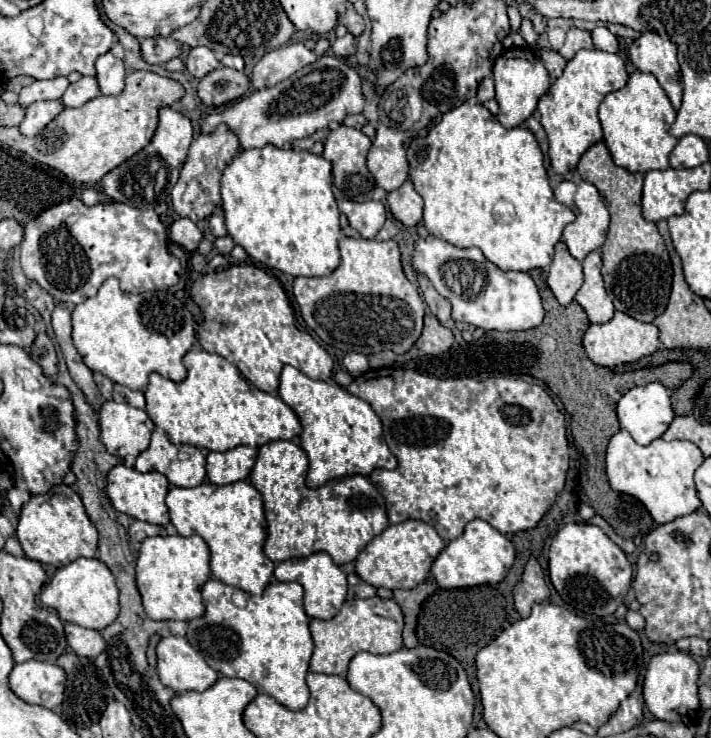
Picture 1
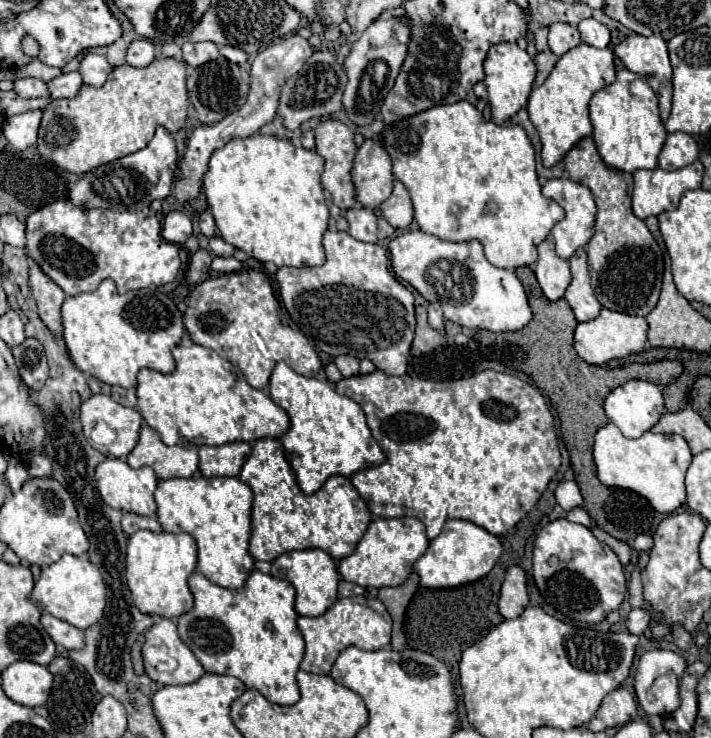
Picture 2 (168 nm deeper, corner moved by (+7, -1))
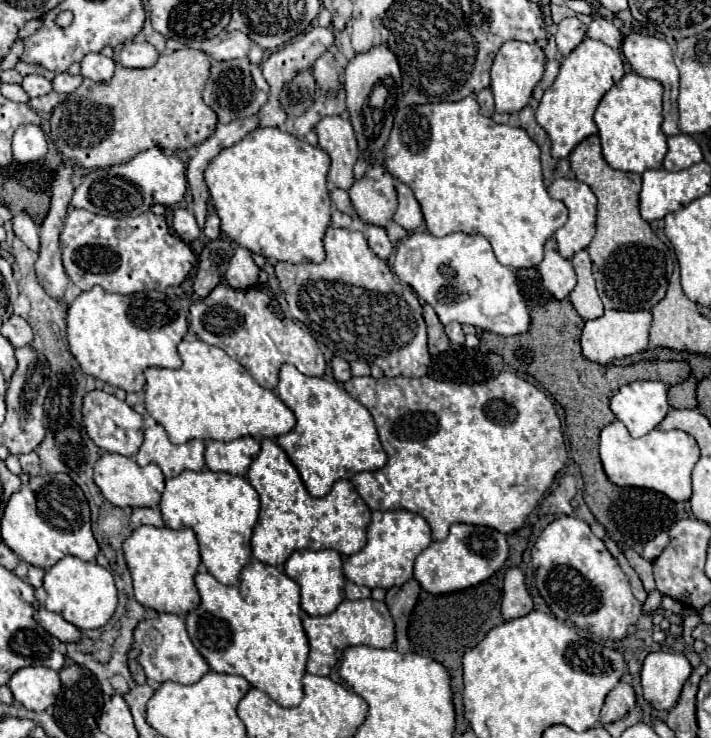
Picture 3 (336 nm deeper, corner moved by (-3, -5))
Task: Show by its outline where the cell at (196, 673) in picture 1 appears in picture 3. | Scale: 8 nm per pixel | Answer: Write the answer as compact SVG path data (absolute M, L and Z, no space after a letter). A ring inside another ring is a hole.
M158 614L156 618L140 620L134 628L134 642L140 646L138 664L144 668L144 674L156 682L180 682L180 684L192 684L198 682L210 668L204 656L194 648L186 634L184 620L176 614Z

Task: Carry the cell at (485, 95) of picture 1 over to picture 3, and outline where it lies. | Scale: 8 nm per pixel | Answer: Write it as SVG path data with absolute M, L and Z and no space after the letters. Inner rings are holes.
M484 88L482 92L478 92L476 100L478 100L480 110L482 110L484 116L492 116L494 114L494 98L492 98L492 90L490 88Z

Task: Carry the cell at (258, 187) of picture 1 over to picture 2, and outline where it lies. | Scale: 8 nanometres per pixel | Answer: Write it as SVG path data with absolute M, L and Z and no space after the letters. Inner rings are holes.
M254 134L244 140L230 140L210 158L204 176L204 192L212 208L216 226L226 242L246 252L260 262L274 262L280 266L322 266L326 262L322 238L328 230L328 206L322 192L320 176L324 172L324 158L312 150L296 148L290 140Z

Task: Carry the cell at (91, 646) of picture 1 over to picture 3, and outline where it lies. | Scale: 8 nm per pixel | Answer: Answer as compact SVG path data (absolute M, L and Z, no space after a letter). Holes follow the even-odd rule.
M44 606L38 608L38 612L34 614L34 620L36 620L44 630L48 630L52 636L56 636L56 638L58 638L60 642L64 642L64 644L70 644L70 642L78 642L78 640L80 640L80 630L78 630L74 624L66 622L60 614L50 612L50 610L46 610Z

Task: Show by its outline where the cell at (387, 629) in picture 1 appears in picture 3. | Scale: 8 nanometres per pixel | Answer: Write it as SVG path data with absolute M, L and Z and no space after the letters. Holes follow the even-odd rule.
M372 598L364 600L344 600L332 614L326 616L308 616L302 614L302 624L310 642L310 654L306 670L318 676L328 676L340 654L348 646L366 644L372 648L392 648L394 644L394 622L384 602Z

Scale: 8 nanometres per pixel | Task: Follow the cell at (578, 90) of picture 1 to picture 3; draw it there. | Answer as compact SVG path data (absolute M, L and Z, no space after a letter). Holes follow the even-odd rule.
M584 38L560 64L560 72L554 84L544 92L538 110L536 122L548 132L552 140L552 156L568 158L568 154L588 136L596 134L594 110L602 96L624 76L624 62L618 50L608 44L592 38Z

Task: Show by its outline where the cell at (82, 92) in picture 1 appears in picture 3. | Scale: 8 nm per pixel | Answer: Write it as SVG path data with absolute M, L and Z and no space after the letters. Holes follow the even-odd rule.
M62 72L62 74L54 76L52 86L60 94L70 94L70 92L74 92L80 86L80 82L82 82L82 76L70 76L68 72Z

